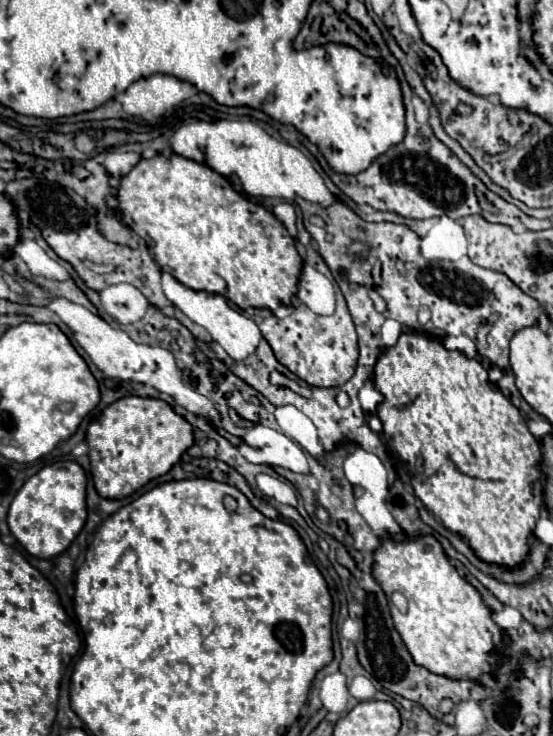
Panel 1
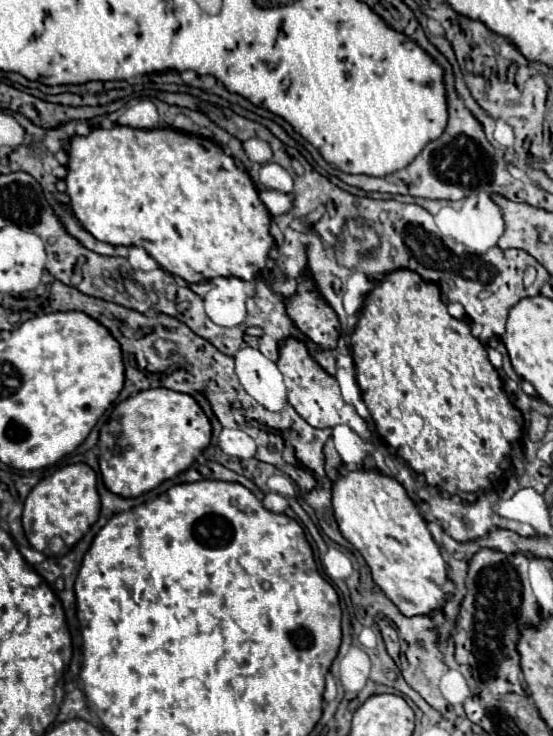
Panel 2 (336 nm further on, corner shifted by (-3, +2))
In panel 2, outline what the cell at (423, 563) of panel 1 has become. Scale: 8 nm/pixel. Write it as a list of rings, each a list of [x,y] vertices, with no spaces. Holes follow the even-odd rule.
[[[377,469],[339,473],[331,487],[331,503],[343,537],[363,555],[373,581],[403,615],[429,615],[443,607],[445,595],[437,583],[447,581],[447,565],[425,519],[393,477]]]

